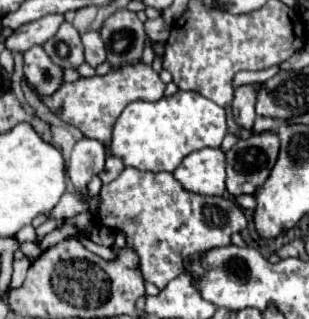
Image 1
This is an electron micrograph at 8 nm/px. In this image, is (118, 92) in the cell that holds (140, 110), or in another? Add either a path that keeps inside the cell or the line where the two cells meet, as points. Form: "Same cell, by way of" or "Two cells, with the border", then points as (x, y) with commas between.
Two cells, with the border (107, 147), (110, 145), (113, 127), (118, 116), (122, 114), (124, 108), (130, 102), (135, 102), (136, 100), (156, 101), (164, 97)

